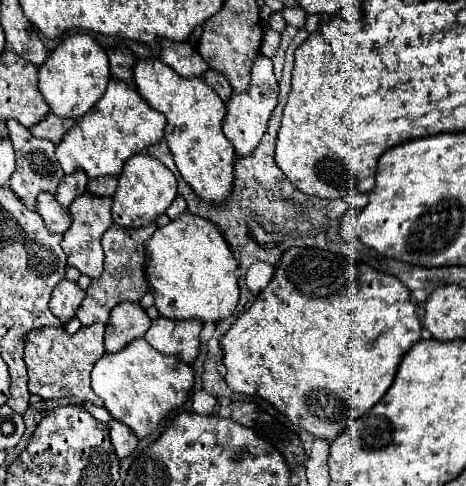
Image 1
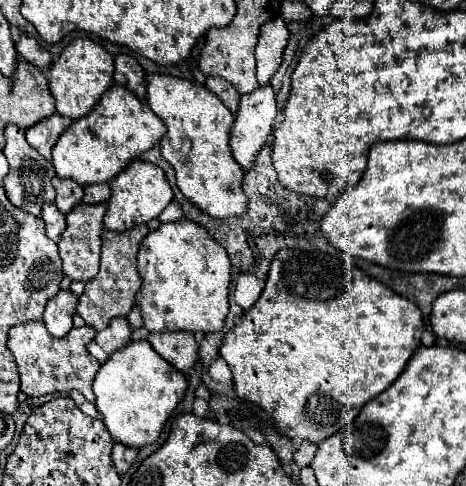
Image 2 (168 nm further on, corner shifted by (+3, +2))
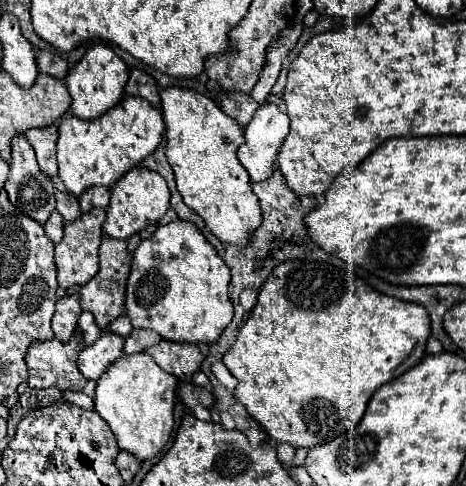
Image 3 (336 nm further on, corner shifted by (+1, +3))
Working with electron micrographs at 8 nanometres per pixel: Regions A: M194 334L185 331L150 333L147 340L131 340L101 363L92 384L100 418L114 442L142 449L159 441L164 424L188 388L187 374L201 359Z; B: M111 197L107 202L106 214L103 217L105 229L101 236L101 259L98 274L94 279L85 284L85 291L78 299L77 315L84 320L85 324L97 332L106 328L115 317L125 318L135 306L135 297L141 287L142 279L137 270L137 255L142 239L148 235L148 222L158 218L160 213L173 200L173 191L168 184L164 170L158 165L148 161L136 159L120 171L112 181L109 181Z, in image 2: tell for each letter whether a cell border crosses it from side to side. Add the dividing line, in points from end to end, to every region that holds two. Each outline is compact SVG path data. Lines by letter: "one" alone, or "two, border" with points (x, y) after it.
A: two, border (147, 340), (157, 354), (185, 375)
B: two, border (146, 225), (138, 224), (121, 231), (105, 228)

